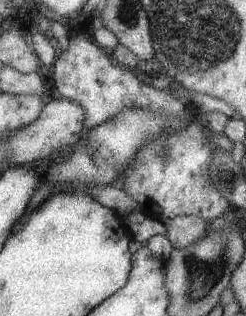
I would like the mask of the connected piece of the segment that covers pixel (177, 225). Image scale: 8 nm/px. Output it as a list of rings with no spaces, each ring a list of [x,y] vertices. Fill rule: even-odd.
[[[177,215],[170,219],[164,219],[163,224],[166,226],[164,235],[173,249],[191,244],[208,233],[208,222],[191,215]]]

